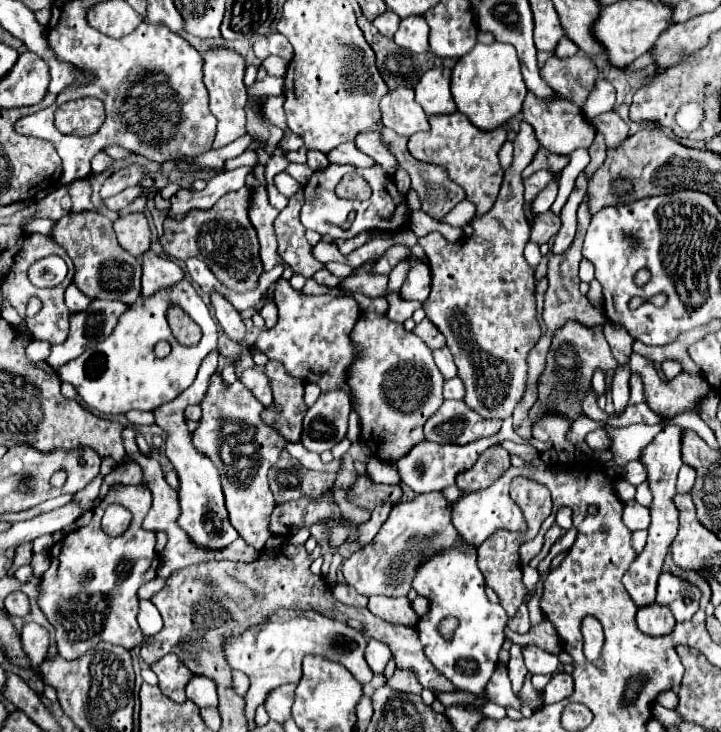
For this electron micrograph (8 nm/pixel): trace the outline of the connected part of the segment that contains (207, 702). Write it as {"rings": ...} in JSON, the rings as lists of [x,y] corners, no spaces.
{"rings":[[[193,674],[189,678],[189,682],[185,684],[185,692],[187,692],[187,698],[191,702],[195,702],[199,708],[203,706],[217,706],[217,688],[215,688],[215,682],[207,676],[197,676]]]}

